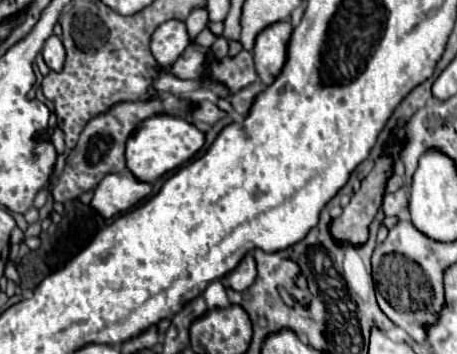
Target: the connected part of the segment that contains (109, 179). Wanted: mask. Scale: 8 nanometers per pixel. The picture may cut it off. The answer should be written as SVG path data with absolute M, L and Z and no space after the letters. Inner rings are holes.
M110 173L94 189L94 197L90 205L104 219L110 219L118 213L128 211L146 195L150 195L150 185L138 181L132 173L124 173L124 175Z

